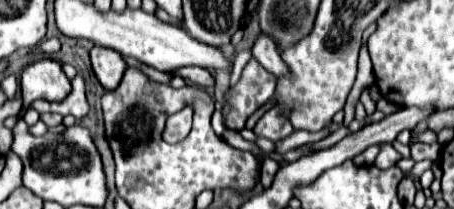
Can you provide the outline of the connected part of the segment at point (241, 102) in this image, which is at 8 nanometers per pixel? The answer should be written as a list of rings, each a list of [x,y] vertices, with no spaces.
[[[251,58],[243,68],[241,80],[227,90],[225,98],[231,104],[231,112],[225,118],[225,126],[243,130],[247,118],[273,96],[275,84],[277,78],[267,72],[255,58]]]

